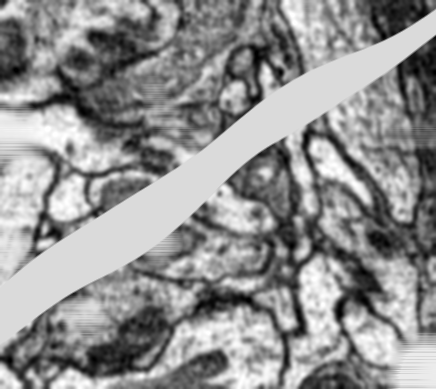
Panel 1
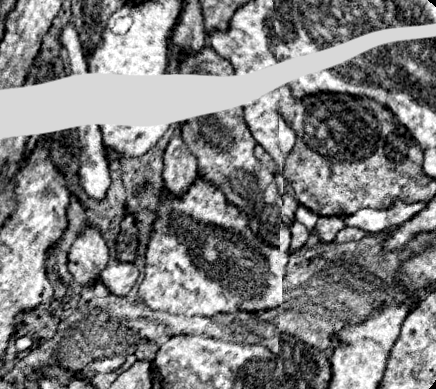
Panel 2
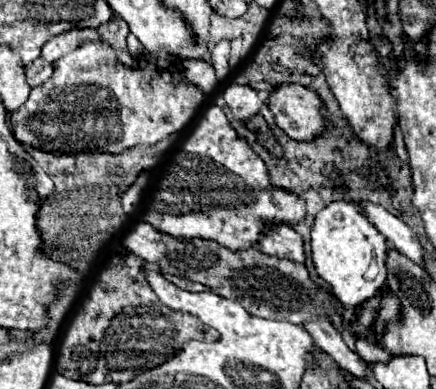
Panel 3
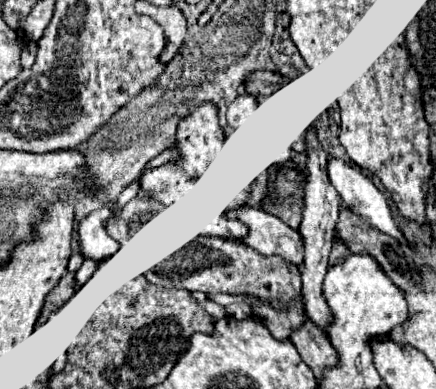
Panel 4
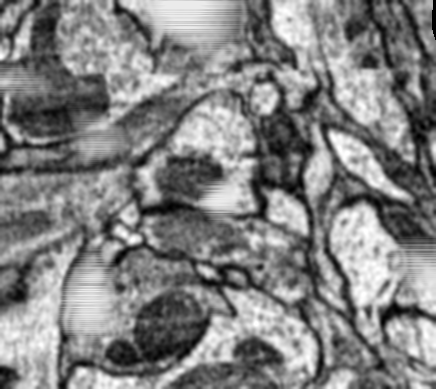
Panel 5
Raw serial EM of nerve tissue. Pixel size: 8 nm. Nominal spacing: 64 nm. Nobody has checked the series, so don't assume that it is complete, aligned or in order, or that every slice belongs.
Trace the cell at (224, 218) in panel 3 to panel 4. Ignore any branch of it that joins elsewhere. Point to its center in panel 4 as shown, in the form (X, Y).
(202, 143)

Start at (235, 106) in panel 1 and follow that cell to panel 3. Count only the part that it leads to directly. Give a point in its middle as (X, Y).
(244, 102)

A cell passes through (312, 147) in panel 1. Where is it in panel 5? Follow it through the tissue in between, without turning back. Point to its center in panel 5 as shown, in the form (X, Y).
(356, 155)

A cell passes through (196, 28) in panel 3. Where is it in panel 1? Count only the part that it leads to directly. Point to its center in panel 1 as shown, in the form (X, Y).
(169, 14)

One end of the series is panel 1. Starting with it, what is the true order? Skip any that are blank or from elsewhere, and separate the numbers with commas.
1, 4, 5, 2, 3

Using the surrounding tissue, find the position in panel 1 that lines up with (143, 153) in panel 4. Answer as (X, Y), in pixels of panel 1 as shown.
(129, 126)

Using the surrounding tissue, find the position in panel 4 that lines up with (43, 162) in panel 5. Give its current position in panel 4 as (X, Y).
(29, 168)

